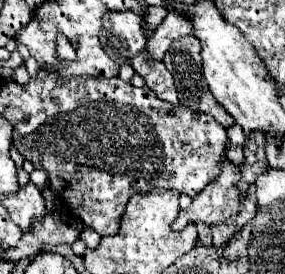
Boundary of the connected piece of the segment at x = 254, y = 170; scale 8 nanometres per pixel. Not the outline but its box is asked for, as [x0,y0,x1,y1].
[241,130,267,182]

